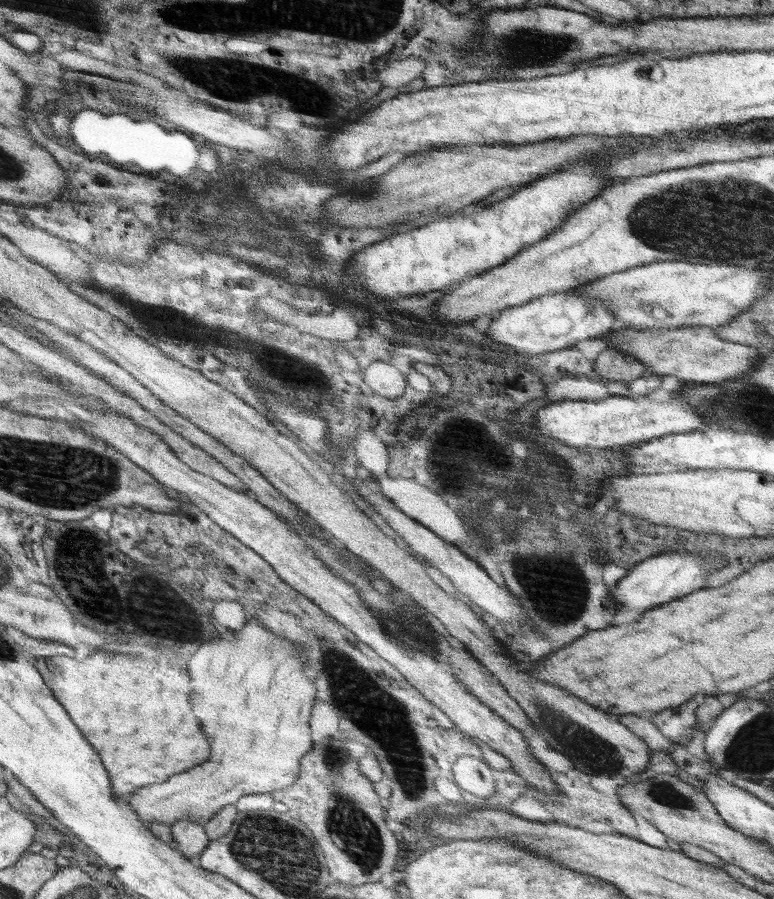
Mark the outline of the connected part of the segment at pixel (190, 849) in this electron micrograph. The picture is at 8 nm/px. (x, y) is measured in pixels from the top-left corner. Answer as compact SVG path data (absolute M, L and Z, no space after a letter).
M182 819L173 824L173 833L180 846L180 851L194 861L198 861L198 858L212 843L206 825L200 821Z

